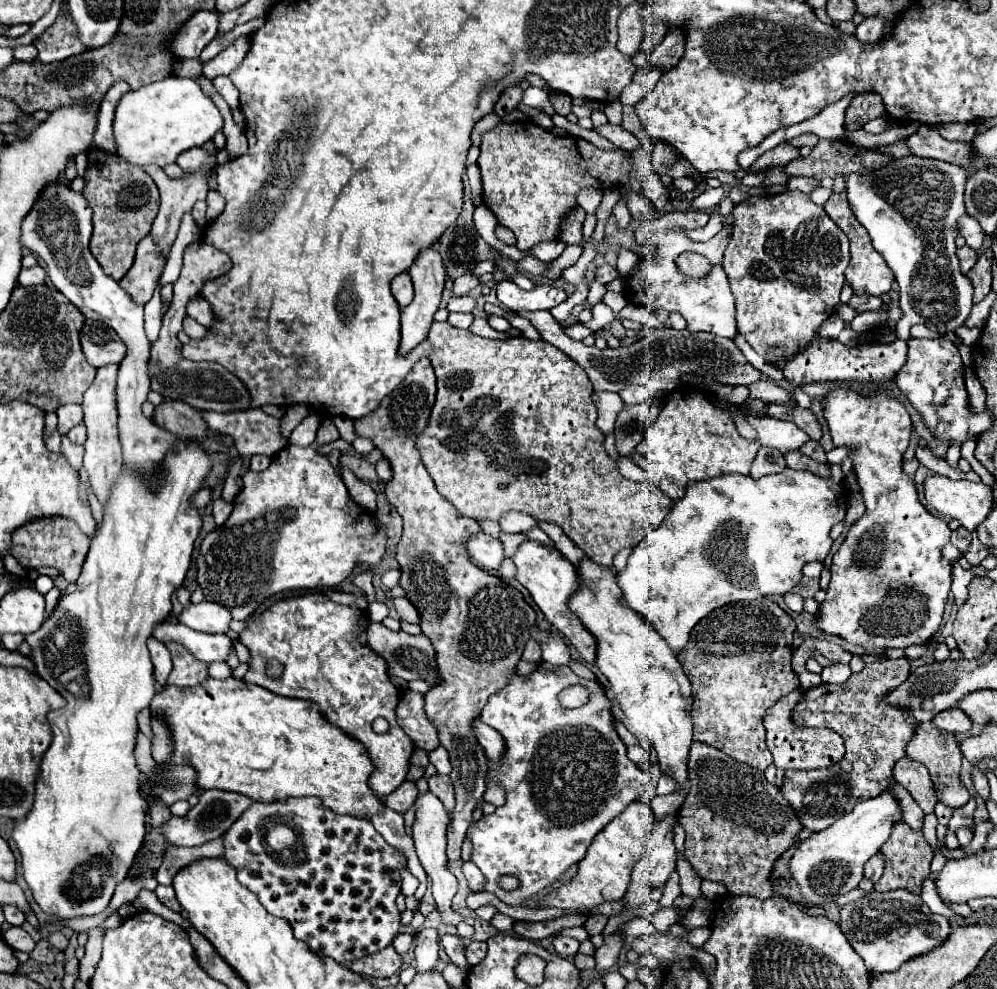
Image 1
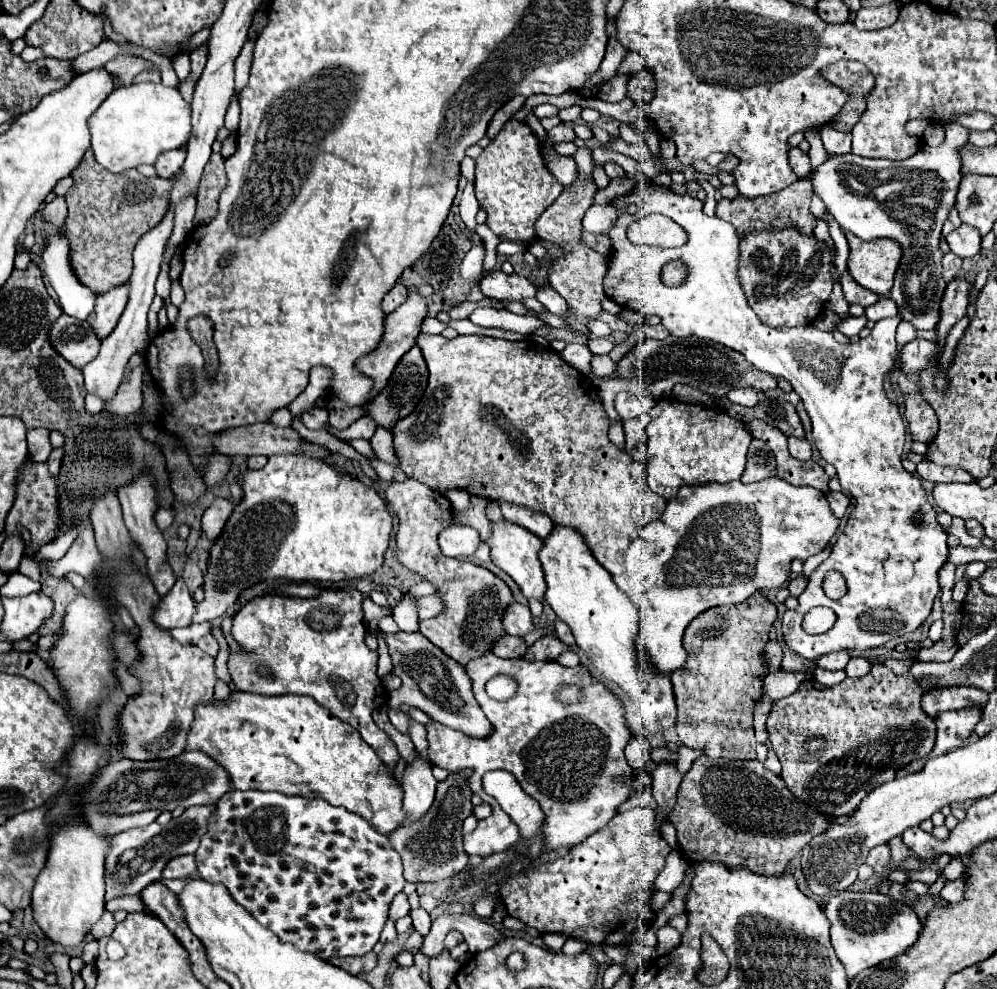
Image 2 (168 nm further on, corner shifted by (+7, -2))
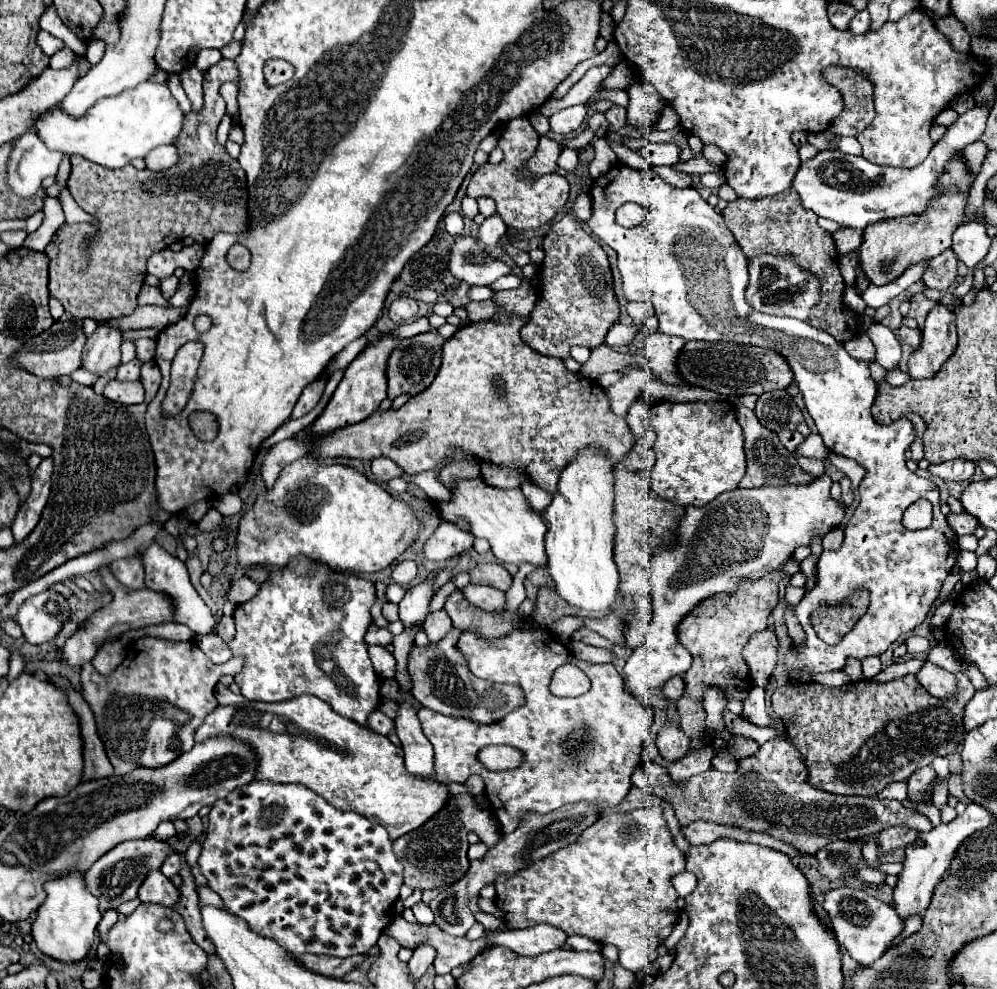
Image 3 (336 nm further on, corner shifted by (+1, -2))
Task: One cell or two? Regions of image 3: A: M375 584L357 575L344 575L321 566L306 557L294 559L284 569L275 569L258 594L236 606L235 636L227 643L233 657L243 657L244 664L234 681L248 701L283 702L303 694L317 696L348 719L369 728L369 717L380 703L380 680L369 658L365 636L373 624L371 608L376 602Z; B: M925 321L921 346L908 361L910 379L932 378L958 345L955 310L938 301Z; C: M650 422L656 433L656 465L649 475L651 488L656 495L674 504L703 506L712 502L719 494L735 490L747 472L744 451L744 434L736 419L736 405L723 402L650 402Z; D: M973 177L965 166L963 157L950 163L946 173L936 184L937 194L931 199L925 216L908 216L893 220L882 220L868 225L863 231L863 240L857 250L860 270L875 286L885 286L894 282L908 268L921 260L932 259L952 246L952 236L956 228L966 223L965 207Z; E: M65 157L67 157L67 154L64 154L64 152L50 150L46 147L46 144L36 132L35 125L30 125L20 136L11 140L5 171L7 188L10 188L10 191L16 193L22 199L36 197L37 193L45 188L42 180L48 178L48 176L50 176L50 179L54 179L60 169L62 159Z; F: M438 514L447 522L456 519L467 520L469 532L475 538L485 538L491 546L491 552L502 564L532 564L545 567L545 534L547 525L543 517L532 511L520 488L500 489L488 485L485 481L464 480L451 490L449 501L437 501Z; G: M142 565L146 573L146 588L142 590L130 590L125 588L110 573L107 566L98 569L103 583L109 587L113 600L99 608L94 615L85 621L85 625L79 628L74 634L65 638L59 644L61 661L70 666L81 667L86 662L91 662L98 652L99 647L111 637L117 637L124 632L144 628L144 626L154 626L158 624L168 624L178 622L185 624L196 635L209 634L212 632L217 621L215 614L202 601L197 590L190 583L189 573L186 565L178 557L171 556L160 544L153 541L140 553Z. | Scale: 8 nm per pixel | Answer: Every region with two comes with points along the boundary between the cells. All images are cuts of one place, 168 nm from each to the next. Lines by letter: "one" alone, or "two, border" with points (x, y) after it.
A: one
B: one
C: one
D: one
E: one
F: one
G: two, border (147, 588), (169, 595), (173, 601), (175, 621)

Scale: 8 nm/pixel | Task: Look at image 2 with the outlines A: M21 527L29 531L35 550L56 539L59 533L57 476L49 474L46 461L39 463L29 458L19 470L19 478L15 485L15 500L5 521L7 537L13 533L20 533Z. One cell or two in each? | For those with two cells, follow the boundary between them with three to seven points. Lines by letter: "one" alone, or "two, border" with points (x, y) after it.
A: one

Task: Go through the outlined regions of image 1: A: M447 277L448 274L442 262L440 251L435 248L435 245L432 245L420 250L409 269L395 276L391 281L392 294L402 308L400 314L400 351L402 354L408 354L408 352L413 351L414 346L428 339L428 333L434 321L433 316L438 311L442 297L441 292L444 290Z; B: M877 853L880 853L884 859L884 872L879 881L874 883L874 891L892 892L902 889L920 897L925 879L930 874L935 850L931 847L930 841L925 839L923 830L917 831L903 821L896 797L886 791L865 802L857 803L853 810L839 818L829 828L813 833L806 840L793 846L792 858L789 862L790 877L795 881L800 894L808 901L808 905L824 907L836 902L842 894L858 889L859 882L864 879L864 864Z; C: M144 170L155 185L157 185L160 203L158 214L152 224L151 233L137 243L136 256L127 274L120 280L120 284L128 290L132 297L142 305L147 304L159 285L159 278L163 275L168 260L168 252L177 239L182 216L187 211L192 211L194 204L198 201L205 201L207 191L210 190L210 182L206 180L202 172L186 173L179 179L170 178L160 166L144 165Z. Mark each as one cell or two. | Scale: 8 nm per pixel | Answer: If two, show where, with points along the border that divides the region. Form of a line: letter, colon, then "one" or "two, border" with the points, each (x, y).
A: two, border (407, 271), (412, 284), (413, 296), (410, 302), (402, 309)
B: two, border (902, 819), (898, 819), (891, 826), (888, 837), (880, 846), (878, 852)
C: two, border (150, 233), (160, 249), (167, 255)

